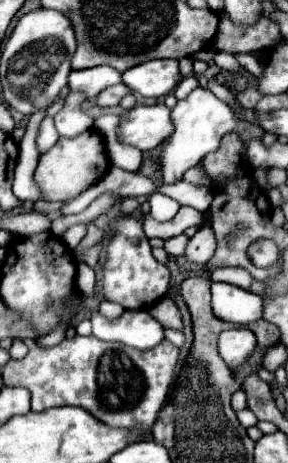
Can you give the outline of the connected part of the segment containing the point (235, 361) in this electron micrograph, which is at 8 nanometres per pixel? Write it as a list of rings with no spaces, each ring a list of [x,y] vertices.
[[[247,328],[225,330],[219,336],[219,354],[223,356],[223,360],[231,368],[237,368],[253,352],[255,342],[257,342],[255,340],[255,334],[251,330],[247,330]]]

